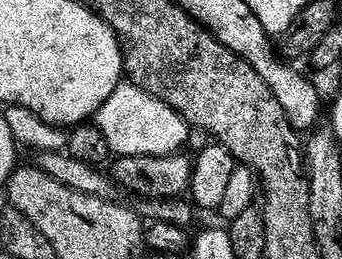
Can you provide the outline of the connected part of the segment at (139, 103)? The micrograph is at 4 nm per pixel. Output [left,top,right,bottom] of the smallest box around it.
[96,84,192,158]

